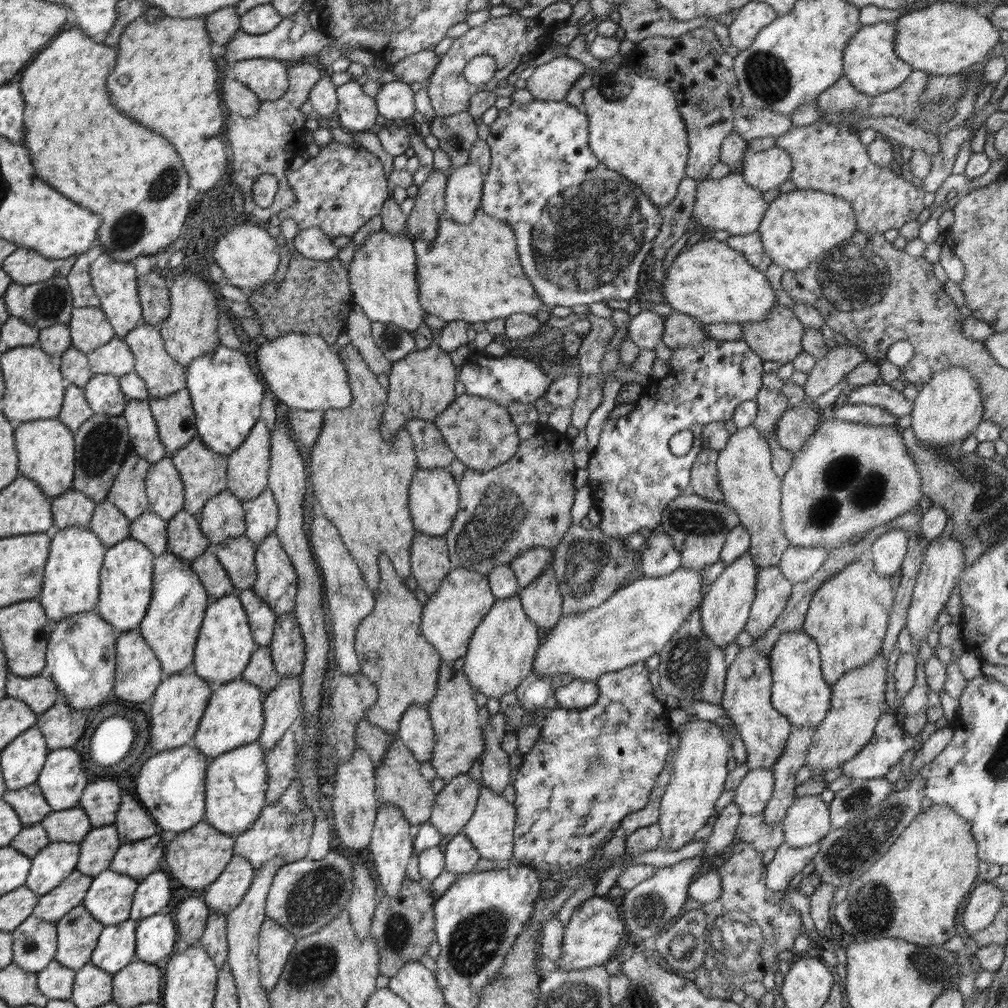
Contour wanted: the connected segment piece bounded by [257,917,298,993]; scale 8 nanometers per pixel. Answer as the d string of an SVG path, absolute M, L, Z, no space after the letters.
M266 917L259 932L259 973L261 985L266 992L272 992L282 974L290 951L297 941L291 932L275 920Z

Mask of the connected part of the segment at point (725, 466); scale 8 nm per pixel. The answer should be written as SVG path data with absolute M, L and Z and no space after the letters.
M754 424L737 429L728 437L728 442L719 450L717 458L717 479L724 495L724 503L738 516L741 525L749 532L751 543L748 550L754 564L761 568L776 566L782 554L789 548L789 540L784 536L781 519L781 478L774 472L771 465L772 453L766 439L759 433Z

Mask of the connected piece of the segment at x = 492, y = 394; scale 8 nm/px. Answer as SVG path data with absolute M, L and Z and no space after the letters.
M472 352L463 364L462 370L457 374L457 380L465 386L468 394L496 401L506 408L512 403L533 404L538 398L545 396L548 387L554 381L530 358L507 354L502 357L490 357L475 352Z

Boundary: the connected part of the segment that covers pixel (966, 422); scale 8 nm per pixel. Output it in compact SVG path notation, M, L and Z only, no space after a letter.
M959 366L941 370L923 385L913 401L911 427L922 446L948 446L963 442L983 420L984 407L979 384Z

